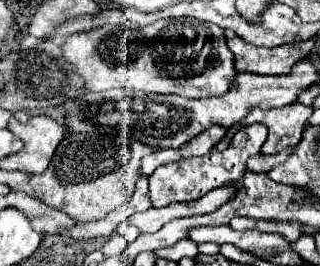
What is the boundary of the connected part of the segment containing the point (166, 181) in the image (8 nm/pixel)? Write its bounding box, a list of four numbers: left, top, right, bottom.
[149,124,267,208]

